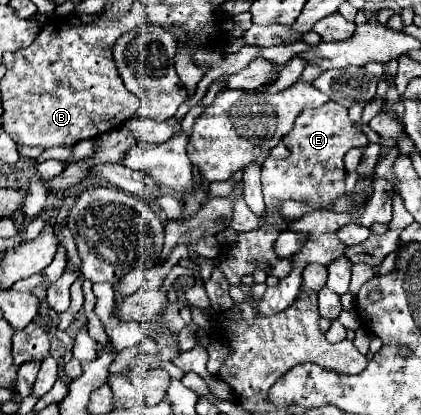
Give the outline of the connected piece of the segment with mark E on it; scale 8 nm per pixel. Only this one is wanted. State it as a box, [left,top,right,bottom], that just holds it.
[262,100,368,212]

